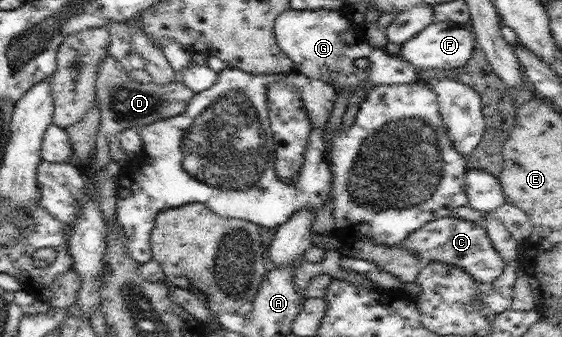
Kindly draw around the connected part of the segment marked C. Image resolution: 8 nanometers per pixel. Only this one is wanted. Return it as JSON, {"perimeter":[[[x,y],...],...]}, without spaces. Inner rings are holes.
{"perimeter":[[[445,216],[421,226],[411,233],[401,243],[391,246],[403,246],[417,252],[417,259],[421,262],[435,260],[447,262],[451,266],[459,266],[469,272],[477,283],[489,283],[501,276],[505,269],[505,258],[497,252],[483,222],[473,222],[454,216]]]}

